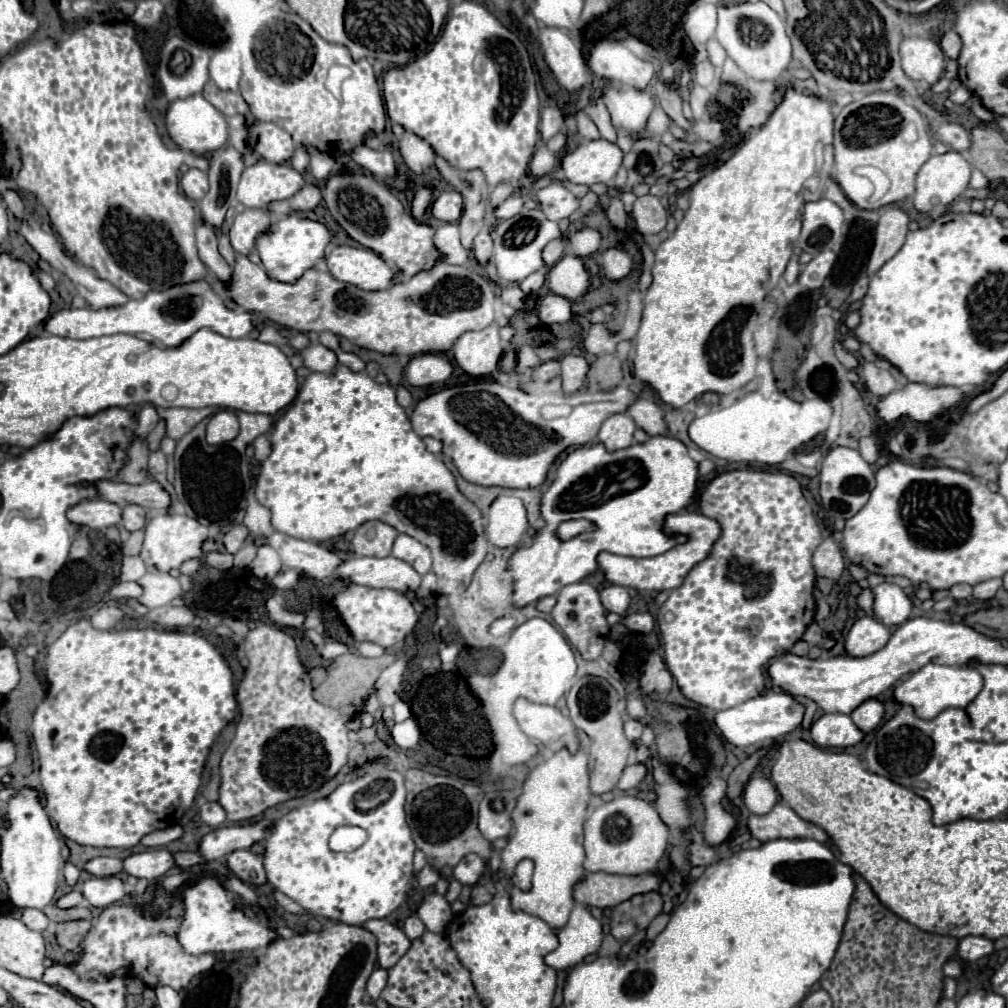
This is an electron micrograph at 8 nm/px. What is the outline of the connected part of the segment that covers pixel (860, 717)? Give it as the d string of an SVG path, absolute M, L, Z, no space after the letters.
M868 698L850 716L852 716L854 724L862 732L870 732L870 730L874 730L880 724L880 720L884 716L884 704L880 700L876 700L876 698Z

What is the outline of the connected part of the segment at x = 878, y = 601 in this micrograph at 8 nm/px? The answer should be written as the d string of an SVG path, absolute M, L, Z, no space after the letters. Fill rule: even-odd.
M880 584L874 592L874 614L886 626L900 626L912 612L912 600L896 584Z

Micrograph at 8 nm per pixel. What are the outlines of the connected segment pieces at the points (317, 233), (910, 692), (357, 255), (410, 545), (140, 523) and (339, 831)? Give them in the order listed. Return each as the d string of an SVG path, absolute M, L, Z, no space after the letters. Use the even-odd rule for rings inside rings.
M290 216L284 220L276 220L272 224L272 230L258 238L256 250L260 252L262 264L270 278L280 282L296 282L296 278L300 278L304 270L312 268L314 262L324 256L324 248L330 240L332 234L326 226L312 220L302 220L298 216Z
M926 664L914 672L908 680L894 688L894 698L900 704L910 704L916 710L916 716L930 720L946 708L966 708L982 690L982 676L974 666L942 666Z
M336 246L326 256L326 268L336 280L370 292L388 288L392 282L392 270L388 264L368 248Z
M400 534L396 538L394 548L392 548L392 556L408 562L418 574L428 574L432 570L430 550L406 534Z
M126 506L122 510L122 526L128 532L136 532L142 530L146 524L146 510L140 506Z
M338 826L330 840L328 840L328 846L332 852L352 852L356 848L360 848L364 842L366 842L368 834L364 828L358 828L358 826Z

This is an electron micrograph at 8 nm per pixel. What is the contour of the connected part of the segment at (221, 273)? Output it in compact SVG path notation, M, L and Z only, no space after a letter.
M198 224L196 226L196 244L198 244L198 256L204 262L204 266L220 280L220 284L230 286L232 268L218 252L218 238L214 234L214 228L208 224Z

